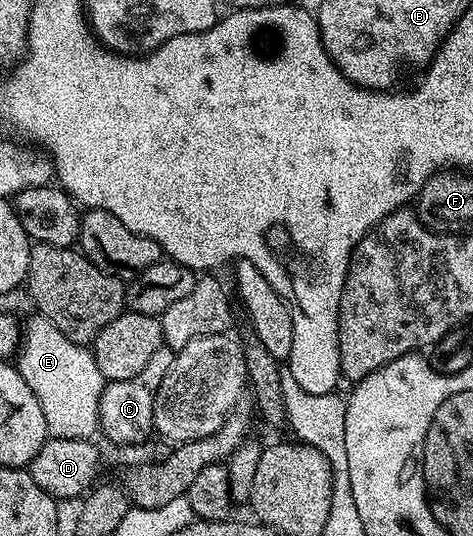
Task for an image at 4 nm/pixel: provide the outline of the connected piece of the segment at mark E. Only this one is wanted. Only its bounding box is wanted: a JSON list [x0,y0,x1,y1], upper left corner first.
[16,314,107,440]

